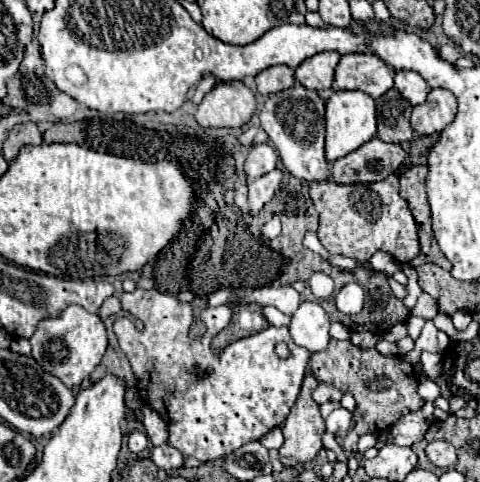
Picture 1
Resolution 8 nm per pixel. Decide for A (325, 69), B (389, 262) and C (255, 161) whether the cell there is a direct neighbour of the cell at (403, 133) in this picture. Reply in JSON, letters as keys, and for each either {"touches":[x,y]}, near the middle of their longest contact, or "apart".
{"A":"apart","B":"apart","C":"apart"}

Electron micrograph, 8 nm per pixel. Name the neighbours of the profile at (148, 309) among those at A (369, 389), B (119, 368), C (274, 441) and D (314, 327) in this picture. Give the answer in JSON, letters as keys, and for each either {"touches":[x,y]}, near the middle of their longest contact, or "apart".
{"A":{"touches":[308,362]},"B":{"touches":[128,360]},"C":{"touches":[268,431]},"D":{"touches":[296,343]}}

